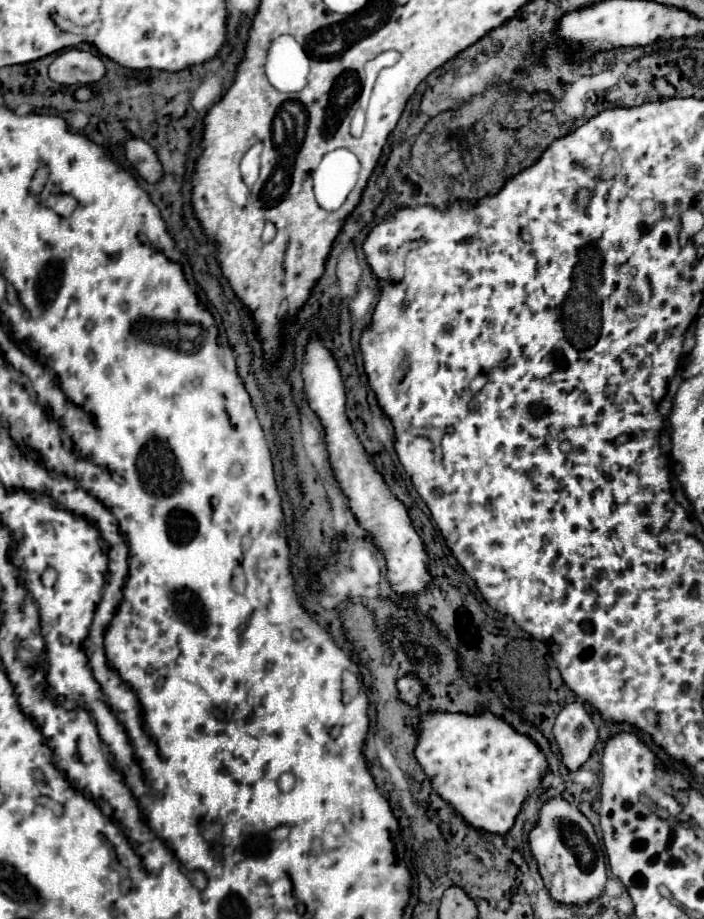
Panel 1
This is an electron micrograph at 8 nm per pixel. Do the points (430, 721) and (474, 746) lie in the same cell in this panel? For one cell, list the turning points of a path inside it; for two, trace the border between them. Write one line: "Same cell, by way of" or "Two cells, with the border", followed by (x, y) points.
Same cell, by way of (466, 737)

